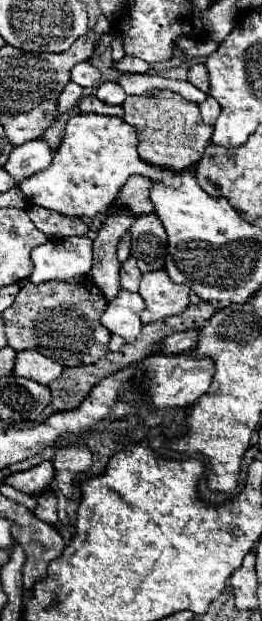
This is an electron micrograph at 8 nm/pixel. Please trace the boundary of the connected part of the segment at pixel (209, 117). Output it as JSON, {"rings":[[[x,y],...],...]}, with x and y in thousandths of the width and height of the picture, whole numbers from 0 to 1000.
{"rings":[[[798,153],[775,166],[760,166],[760,176],[767,176],[767,188],[790,201],[813,201],[828,185],[836,185],[836,166]]]}

